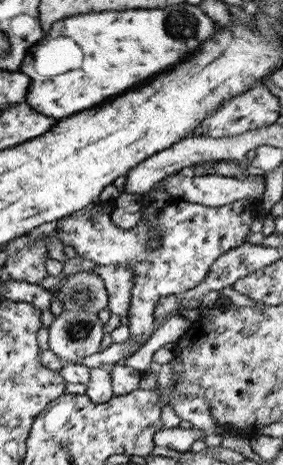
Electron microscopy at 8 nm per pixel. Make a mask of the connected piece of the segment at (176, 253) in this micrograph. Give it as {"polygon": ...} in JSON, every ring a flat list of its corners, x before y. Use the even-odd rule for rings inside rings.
{"polygon":[[243,199,220,207,182,202,175,204,175,208,164,208,156,218,163,231,163,242,153,252,147,250,148,220,144,212,135,228,123,230,111,220,116,209,114,201,98,207,87,205,76,213,60,218,55,234,63,240,63,245,71,246,85,260,103,266,124,264,132,268,134,277,130,290,128,327,130,338,138,338,152,332,154,306,160,298,169,294,181,296,195,288,205,278,209,267,217,258,247,243,245,238,257,216,257,206,255,200]]}

